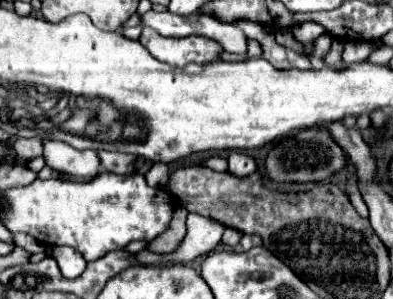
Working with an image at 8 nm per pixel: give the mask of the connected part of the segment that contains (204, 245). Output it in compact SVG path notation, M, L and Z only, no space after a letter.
M196 213L188 215L186 221L186 237L182 239L182 243L178 245L176 251L172 253L152 253L152 251L140 251L136 253L138 261L144 265L160 265L160 263L192 263L198 257L204 257L206 253L212 253L220 241L222 241L222 233L224 233L224 225L200 217Z

